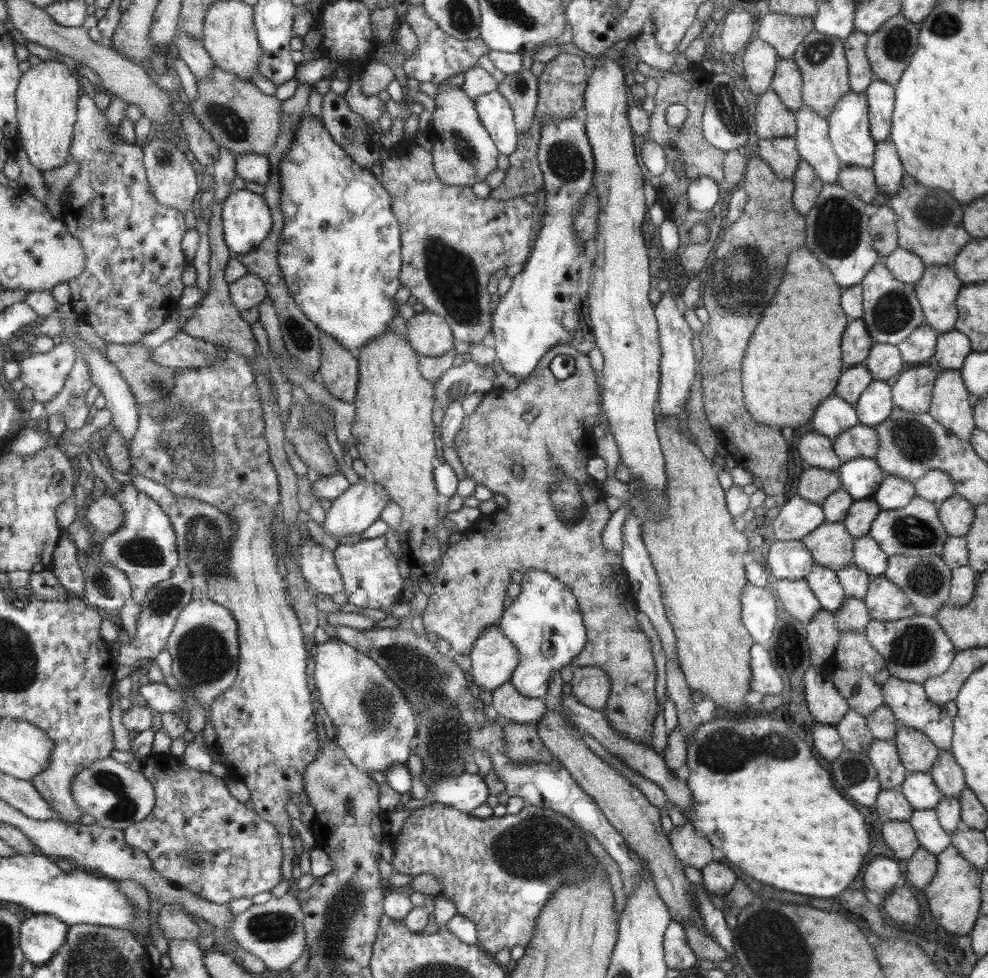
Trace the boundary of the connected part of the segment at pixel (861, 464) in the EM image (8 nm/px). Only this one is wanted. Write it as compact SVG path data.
M858 458L846 462L838 473L842 490L857 501L872 498L886 477L886 472L881 470L876 458Z

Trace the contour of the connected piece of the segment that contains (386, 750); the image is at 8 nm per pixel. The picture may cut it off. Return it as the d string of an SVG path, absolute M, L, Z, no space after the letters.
M330 638L324 644L316 645L315 683L320 694L320 702L336 726L335 741L346 753L354 766L360 770L381 770L385 772L390 765L406 764L414 739L417 736L418 717L410 707L404 691L392 682L378 663L363 651L352 647L340 639Z

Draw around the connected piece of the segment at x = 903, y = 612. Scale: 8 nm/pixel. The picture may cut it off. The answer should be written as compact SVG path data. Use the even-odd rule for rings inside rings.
M884 574L873 577L864 598L872 620L896 622L917 614L917 607L905 591Z

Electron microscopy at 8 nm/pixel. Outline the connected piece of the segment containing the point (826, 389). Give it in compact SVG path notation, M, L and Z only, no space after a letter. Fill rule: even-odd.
M806 248L790 253L782 290L778 290L774 306L770 306L766 318L762 318L762 326L758 326L754 342L750 342L750 354L746 354L746 370L742 370L742 378L746 378L746 406L750 406L749 413L758 418L758 423L798 431L811 422L818 405L834 392L842 376L840 340L848 324L840 308L842 292L844 289L837 283L833 271L828 270L817 255Z

